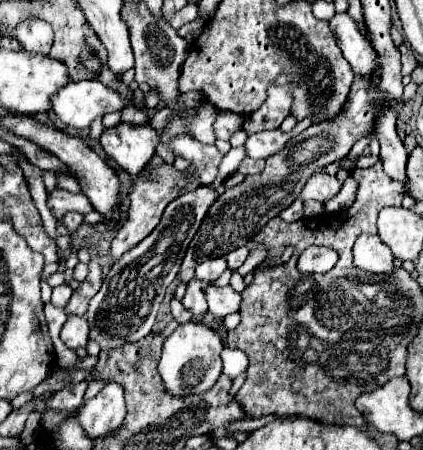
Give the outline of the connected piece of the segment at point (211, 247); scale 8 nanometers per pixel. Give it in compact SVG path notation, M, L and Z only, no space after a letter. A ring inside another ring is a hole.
M355 76L347 106L345 106L343 114L339 118L335 118L335 122L321 122L321 124L309 126L299 136L291 138L281 152L269 156L267 166L261 174L247 176L241 184L225 190L213 202L213 206L209 208L207 216L203 218L195 238L191 240L189 250L187 250L181 270L179 270L179 280L183 280L187 284L193 278L195 266L199 262L203 262L207 258L225 256L227 252L247 244L267 224L267 220L279 216L281 210L285 210L299 196L301 188L305 186L305 182L311 174L319 172L321 168L325 168L331 162L343 160L349 154L351 146L361 136L371 132L371 126L375 120L375 104L379 100L381 102L389 100L391 104L395 104L395 100L391 100L389 94L385 94L381 90L371 90L365 78Z

